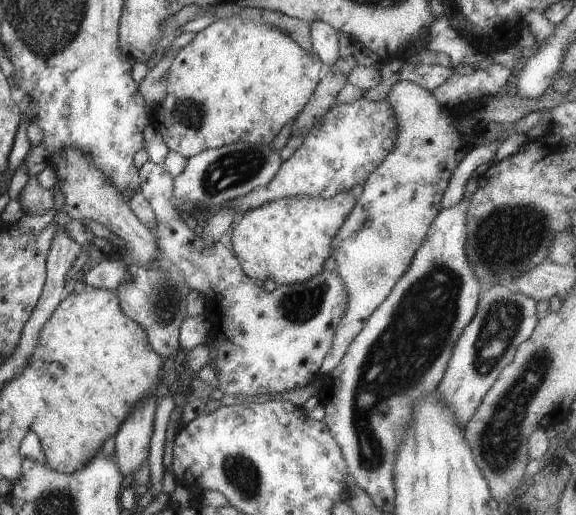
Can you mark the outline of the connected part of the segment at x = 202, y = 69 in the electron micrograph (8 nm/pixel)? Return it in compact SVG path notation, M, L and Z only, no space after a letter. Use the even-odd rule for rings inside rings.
M217 19L207 28L195 34L195 38L175 55L168 76L166 94L160 100L158 106L152 113L151 126L161 134L165 144L170 151L178 152L185 158L191 158L201 151L207 149L218 149L231 143L239 141L249 144L267 144L272 146L275 136L281 132L285 124L291 124L293 119L306 107L315 87L325 71L324 64L313 52L308 53L301 48L285 31L277 30L268 24L259 24L256 21L244 21L243 19Z

